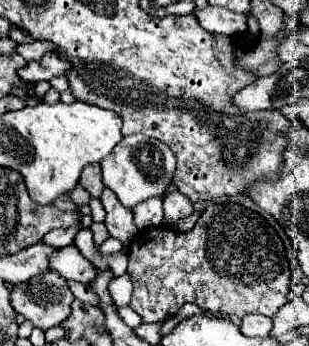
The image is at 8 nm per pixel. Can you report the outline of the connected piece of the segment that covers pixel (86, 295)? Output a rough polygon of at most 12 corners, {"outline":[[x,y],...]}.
{"outline":[[68,281],[70,291],[80,301],[98,305],[98,297],[90,287],[78,281]]}

